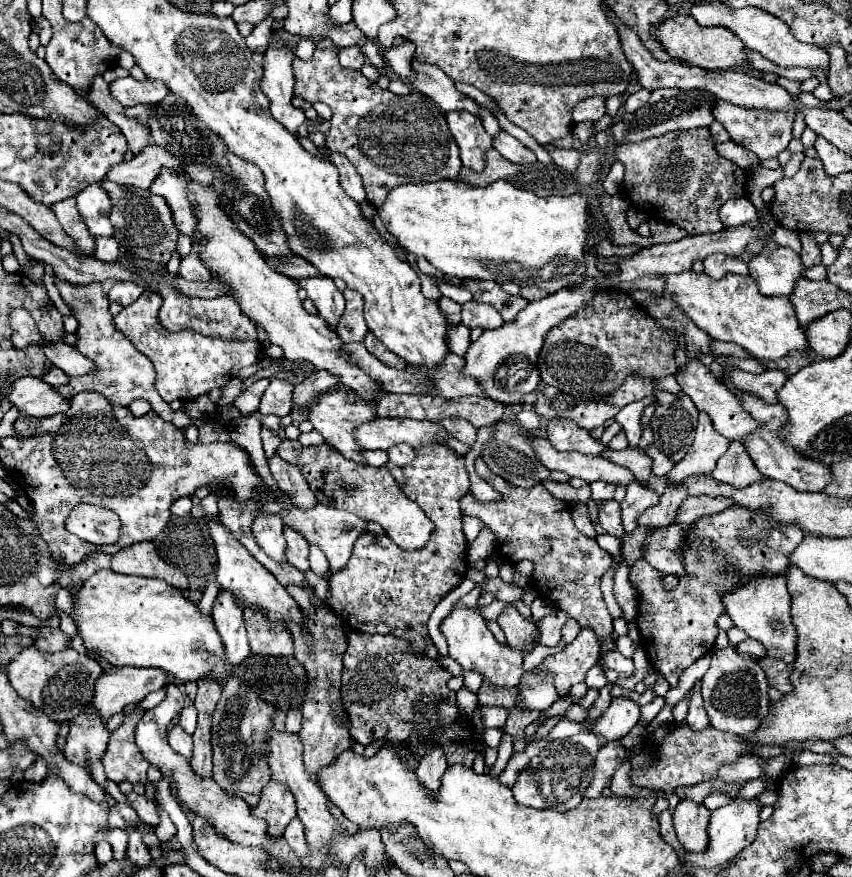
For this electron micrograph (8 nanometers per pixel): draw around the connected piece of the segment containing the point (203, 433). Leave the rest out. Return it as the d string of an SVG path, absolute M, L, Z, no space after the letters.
M61 281L57 283L59 293L63 297L63 301L67 303L67 307L71 311L75 311L73 315L79 321L79 329L77 329L77 343L73 345L77 351L81 351L87 359L91 359L95 363L95 371L91 371L91 375L81 375L81 377L71 377L67 385L59 385L55 387L55 391L59 391L59 395L63 397L75 397L81 391L97 391L101 395L105 395L107 399L111 399L111 403L115 407L127 407L133 399L147 399L153 407L153 411L163 419L173 423L179 431L185 431L187 427L197 427L199 429L199 443L211 443L211 441L231 441L229 439L229 427L221 425L221 423L213 423L209 419L193 419L189 417L183 409L179 411L171 411L171 407L161 399L161 395L155 389L155 369L153 363L139 353L113 325L113 317L109 313L109 299L107 295L101 291L101 285L89 285L89 287L75 287L75 285L63 285Z

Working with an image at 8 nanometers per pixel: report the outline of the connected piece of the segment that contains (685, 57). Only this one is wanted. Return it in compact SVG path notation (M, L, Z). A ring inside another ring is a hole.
M677 15L669 17L655 29L655 39L663 45L663 49L679 61L685 61L689 65L697 65L707 71L719 71L719 69L735 69L735 67L747 67L743 55L743 41L737 39L729 29L725 27L701 27L691 15Z

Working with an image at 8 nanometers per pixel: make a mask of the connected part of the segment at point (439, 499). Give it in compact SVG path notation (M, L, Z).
M421 447L415 461L403 469L407 485L403 493L417 501L425 515L435 523L435 533L423 551L403 551L387 535L365 533L357 539L347 567L329 577L331 609L355 631L385 633L411 643L413 655L427 653L427 621L439 601L461 583L467 573L467 541L461 529L459 499L469 491L465 459L453 449Z

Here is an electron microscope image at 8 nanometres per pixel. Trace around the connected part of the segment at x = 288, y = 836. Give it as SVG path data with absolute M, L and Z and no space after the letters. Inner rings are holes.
M297 817L287 825L283 837L285 837L285 841L289 843L291 851L293 851L299 859L303 859L303 857L309 855L309 849L307 849L305 837L303 837L303 825L301 825L301 821L299 821Z

